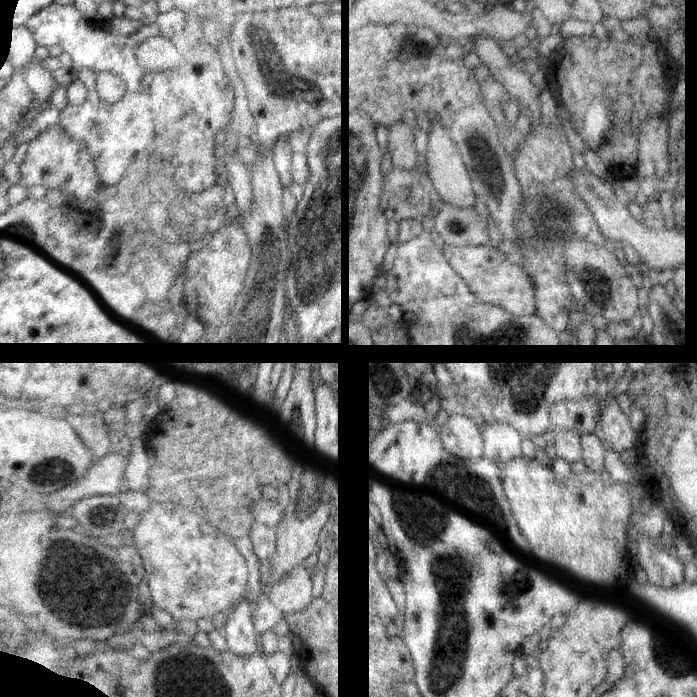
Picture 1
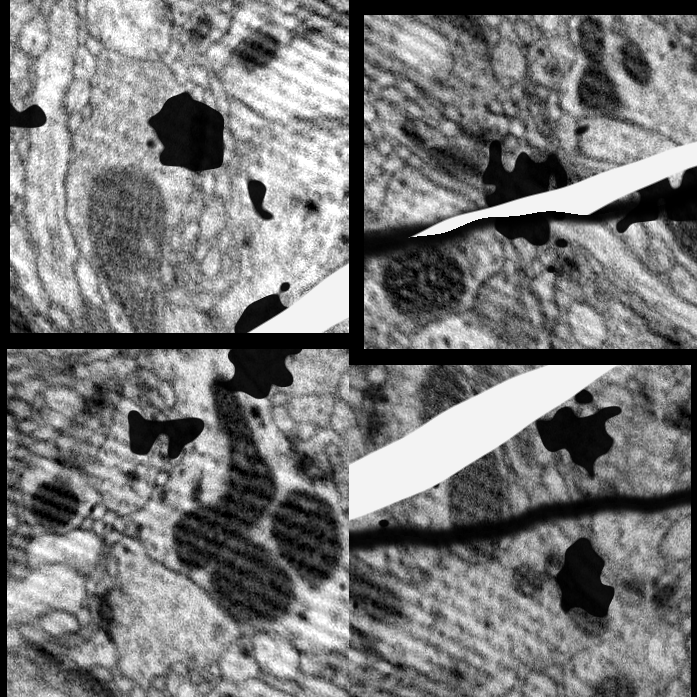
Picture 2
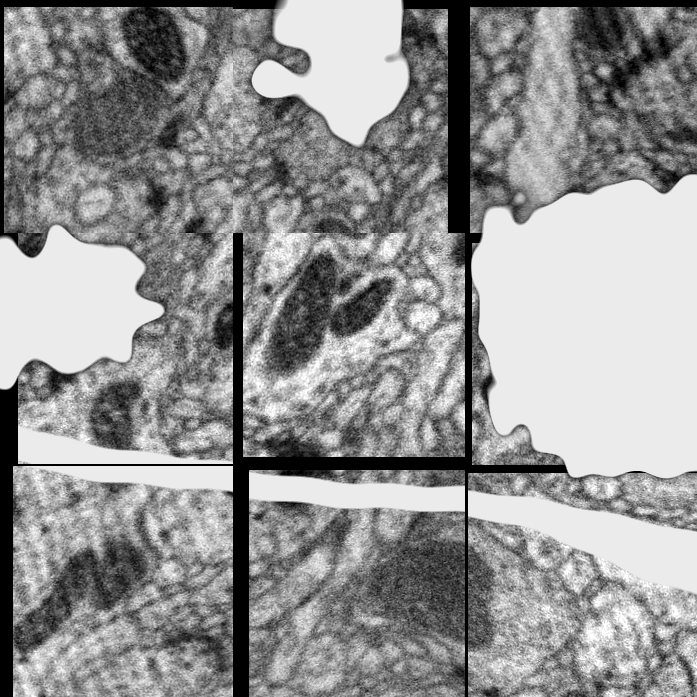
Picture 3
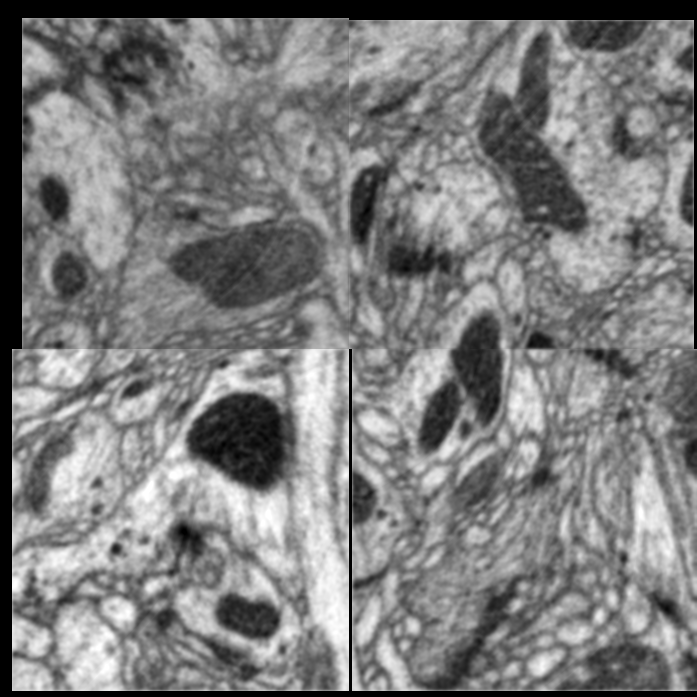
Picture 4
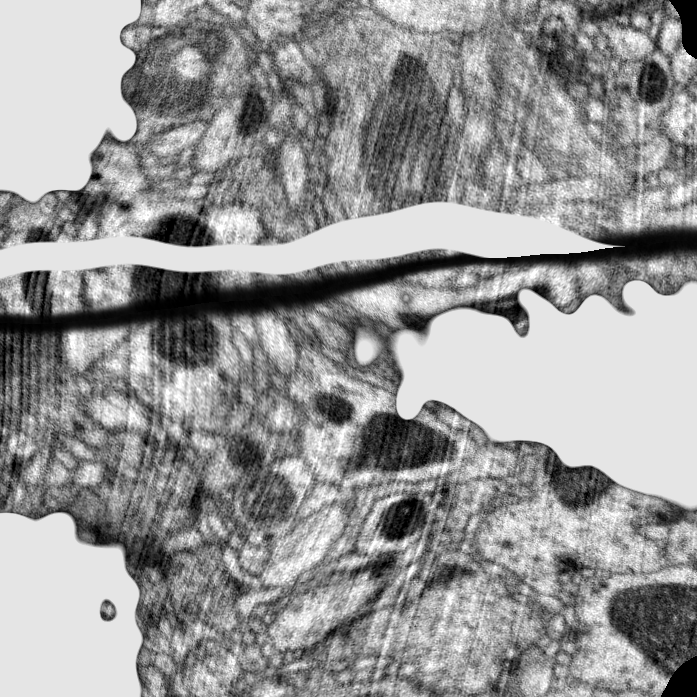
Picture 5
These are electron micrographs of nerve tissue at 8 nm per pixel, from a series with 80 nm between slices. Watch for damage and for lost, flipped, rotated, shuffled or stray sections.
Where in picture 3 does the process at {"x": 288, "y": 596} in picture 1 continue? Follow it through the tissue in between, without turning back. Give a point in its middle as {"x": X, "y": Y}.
{"x": 600, "y": 483}

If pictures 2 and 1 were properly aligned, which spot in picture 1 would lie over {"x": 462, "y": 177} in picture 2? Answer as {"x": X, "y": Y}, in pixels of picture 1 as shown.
{"x": 677, "y": 315}

